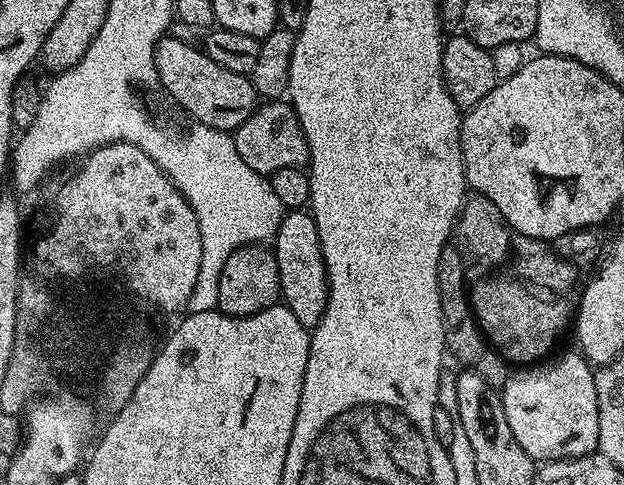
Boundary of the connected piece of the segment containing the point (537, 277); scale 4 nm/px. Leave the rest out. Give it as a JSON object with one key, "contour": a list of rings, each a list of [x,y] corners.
{"contour":[[[517,235],[512,242],[514,250],[520,249],[518,262],[508,268],[504,274],[482,282],[478,288],[488,296],[488,304],[476,304],[474,292],[474,306],[480,316],[479,326],[487,339],[496,346],[508,341],[516,342],[519,346],[501,347],[501,355],[511,365],[532,366],[551,355],[550,348],[567,326],[568,308],[566,296],[571,292],[578,275],[577,269],[563,260],[558,254],[549,251],[542,252],[539,241],[530,240],[528,236]]]}

